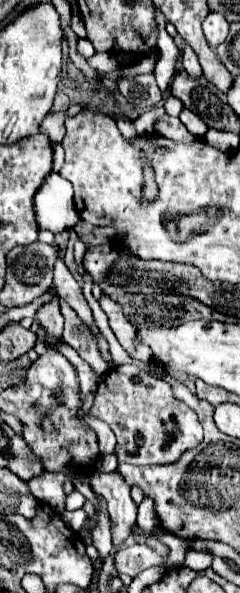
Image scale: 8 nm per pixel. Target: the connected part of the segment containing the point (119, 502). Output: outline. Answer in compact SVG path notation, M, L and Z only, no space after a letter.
M98 474L90 480L94 492L108 500L108 512L112 520L112 544L122 546L136 524L136 504L130 498L130 488L118 478L118 474Z

